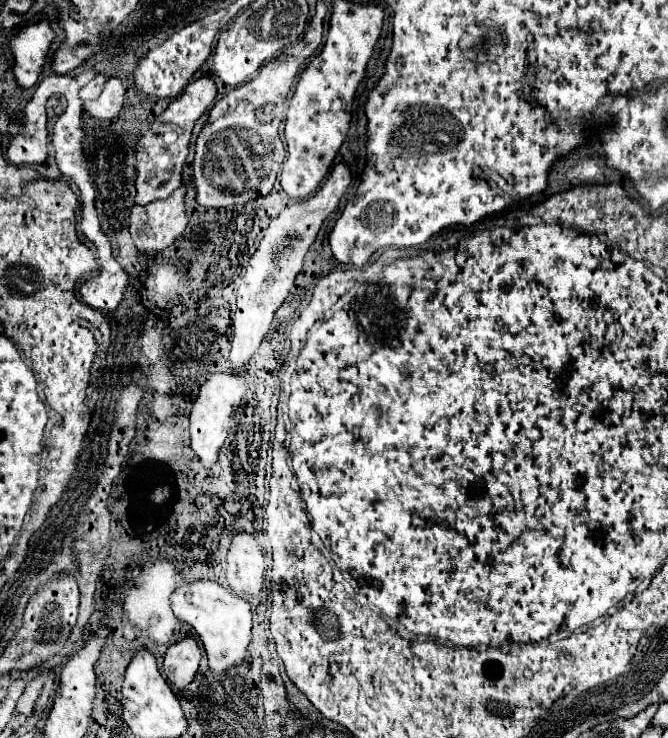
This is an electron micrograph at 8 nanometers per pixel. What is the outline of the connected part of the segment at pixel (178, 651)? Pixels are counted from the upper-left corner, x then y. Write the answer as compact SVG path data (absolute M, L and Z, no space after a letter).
M184 637L182 641L170 645L162 663L168 683L176 689L186 689L198 671L200 657L200 647L194 637Z

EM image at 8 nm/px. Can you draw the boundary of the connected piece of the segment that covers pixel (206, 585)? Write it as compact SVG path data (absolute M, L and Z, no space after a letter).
M198 579L192 583L182 585L172 595L172 611L178 619L184 623L190 623L198 637L204 643L208 663L214 671L226 671L232 665L238 665L244 661L248 643L250 643L250 629L252 629L252 613L250 603L242 599L240 595L224 589L220 583L210 579Z

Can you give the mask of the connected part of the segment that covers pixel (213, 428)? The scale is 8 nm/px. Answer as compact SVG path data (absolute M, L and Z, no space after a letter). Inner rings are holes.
M214 373L200 385L190 411L190 435L192 435L192 449L200 457L204 467L212 467L216 463L218 451L226 441L234 421L234 407L240 405L242 397L244 397L244 379L238 373Z

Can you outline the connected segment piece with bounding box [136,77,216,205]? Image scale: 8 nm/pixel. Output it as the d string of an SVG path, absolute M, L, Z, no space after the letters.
M196 79L184 87L182 95L170 101L170 105L154 117L150 129L136 141L136 205L148 205L156 199L168 197L182 181L182 167L188 155L188 143L194 123L204 115L216 97L216 85L210 79Z

